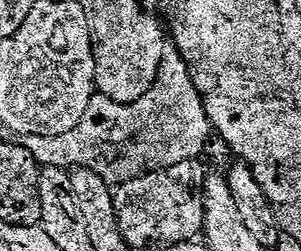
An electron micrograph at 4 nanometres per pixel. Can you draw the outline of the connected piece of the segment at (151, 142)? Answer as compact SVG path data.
M171 49L166 52L156 84L138 102L122 104L97 92L77 130L52 142L61 153L66 149L77 153L82 147L99 146L107 153L115 153L118 169L123 175L131 175L148 165L170 167L200 158L212 131L209 120L204 118L204 98L196 87L192 70L185 56Z

